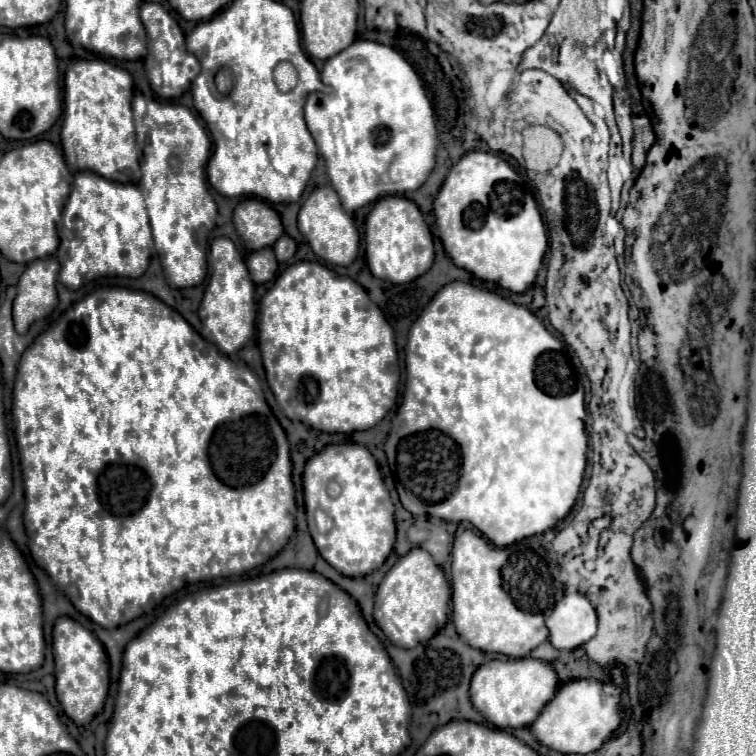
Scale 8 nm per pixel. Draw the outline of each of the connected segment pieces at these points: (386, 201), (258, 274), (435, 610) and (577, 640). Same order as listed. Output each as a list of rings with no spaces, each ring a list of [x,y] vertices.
[[[385,196],[375,202],[365,220],[365,258],[371,274],[391,284],[413,282],[431,268],[433,236],[415,202],[403,196]]]
[[[263,248],[263,250],[251,252],[247,256],[247,268],[249,268],[249,274],[255,284],[263,284],[263,282],[269,282],[271,278],[275,278],[279,264],[273,254],[273,248]]]
[[[413,548],[397,560],[397,564],[385,574],[377,588],[373,618],[385,636],[401,646],[415,648],[417,644],[433,638],[447,622],[451,588],[445,572],[433,562],[431,554],[423,548]]]
[[[575,592],[563,596],[555,608],[553,614],[547,620],[549,628],[549,642],[557,650],[573,650],[587,640],[591,640],[597,632],[597,614],[591,602]]]

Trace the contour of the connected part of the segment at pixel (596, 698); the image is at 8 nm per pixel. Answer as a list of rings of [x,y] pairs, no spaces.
[[[613,668],[611,684],[601,684],[597,680],[571,680],[559,686],[557,696],[549,702],[549,708],[545,708],[545,712],[541,712],[541,716],[531,724],[531,732],[541,744],[561,754],[597,752],[621,724],[619,712],[621,680],[623,680],[621,670]]]

